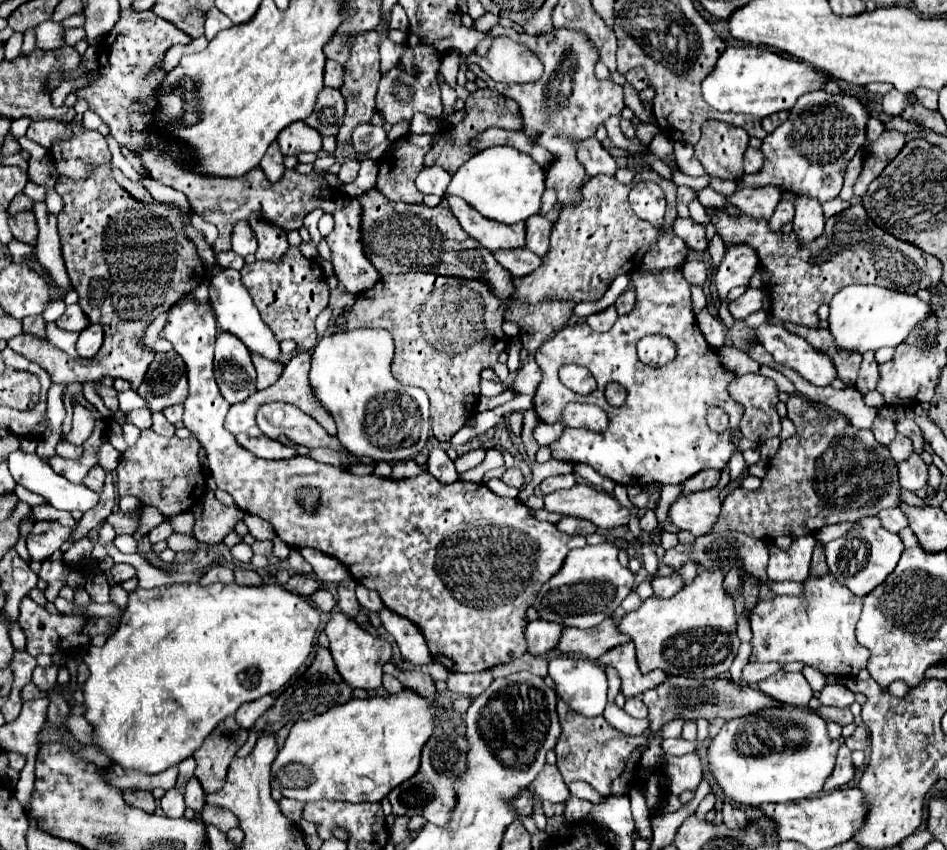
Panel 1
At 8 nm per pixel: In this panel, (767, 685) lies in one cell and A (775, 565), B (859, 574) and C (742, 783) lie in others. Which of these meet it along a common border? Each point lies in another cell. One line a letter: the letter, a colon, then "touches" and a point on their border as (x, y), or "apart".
A: apart
B: apart
C: touches (794, 705)

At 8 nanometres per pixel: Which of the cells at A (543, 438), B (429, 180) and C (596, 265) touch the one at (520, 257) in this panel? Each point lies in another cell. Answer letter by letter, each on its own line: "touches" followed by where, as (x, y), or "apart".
A: apart
B: apart
C: touches (531, 272)

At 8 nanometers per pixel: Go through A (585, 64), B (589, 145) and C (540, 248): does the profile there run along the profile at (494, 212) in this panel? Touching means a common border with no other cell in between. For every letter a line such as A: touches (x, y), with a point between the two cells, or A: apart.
A: touches (545, 179)
B: apart
C: touches (531, 216)

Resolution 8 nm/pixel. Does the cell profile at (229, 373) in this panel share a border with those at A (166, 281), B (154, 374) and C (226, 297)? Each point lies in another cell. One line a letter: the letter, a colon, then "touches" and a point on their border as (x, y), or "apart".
A: apart
B: apart
C: touches (237, 337)

